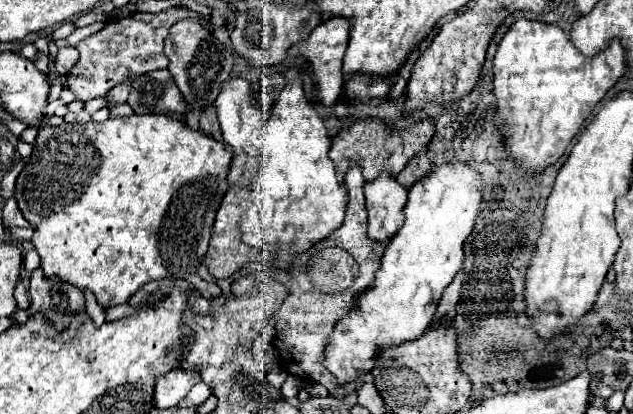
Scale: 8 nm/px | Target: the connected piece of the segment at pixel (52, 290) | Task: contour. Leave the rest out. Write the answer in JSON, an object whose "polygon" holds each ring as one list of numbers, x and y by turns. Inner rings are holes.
{"polygon":[[31,277,29,297,29,317,35,313,43,313,55,323,57,329,65,329,71,321,71,313,85,307,83,291,65,283,63,279]]}

